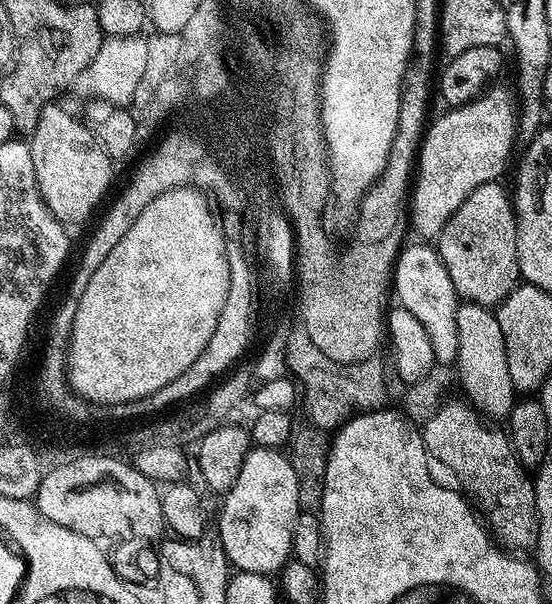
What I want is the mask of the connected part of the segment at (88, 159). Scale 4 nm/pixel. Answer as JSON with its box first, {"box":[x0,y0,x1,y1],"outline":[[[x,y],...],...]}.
{"box":[29,104,111,224],"outline":[[[59,104],[46,106],[39,114],[35,131],[29,135],[37,188],[51,215],[64,224],[85,221],[111,186],[111,155],[92,134],[90,126],[76,118]]]}

